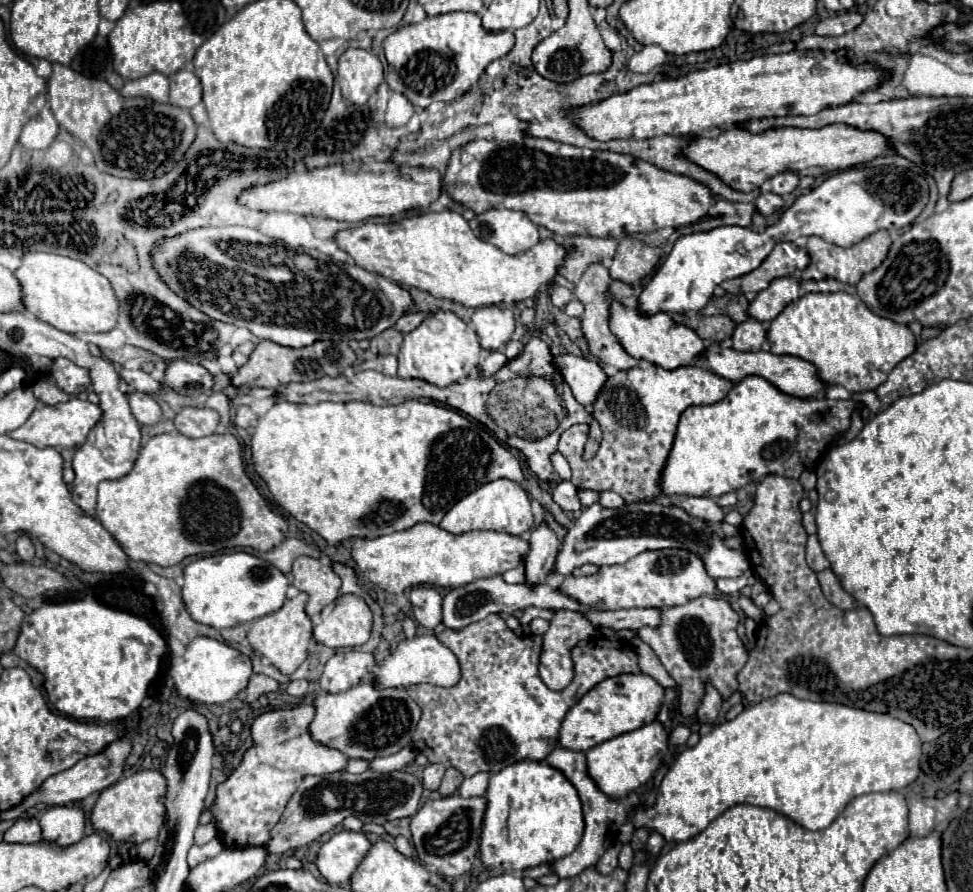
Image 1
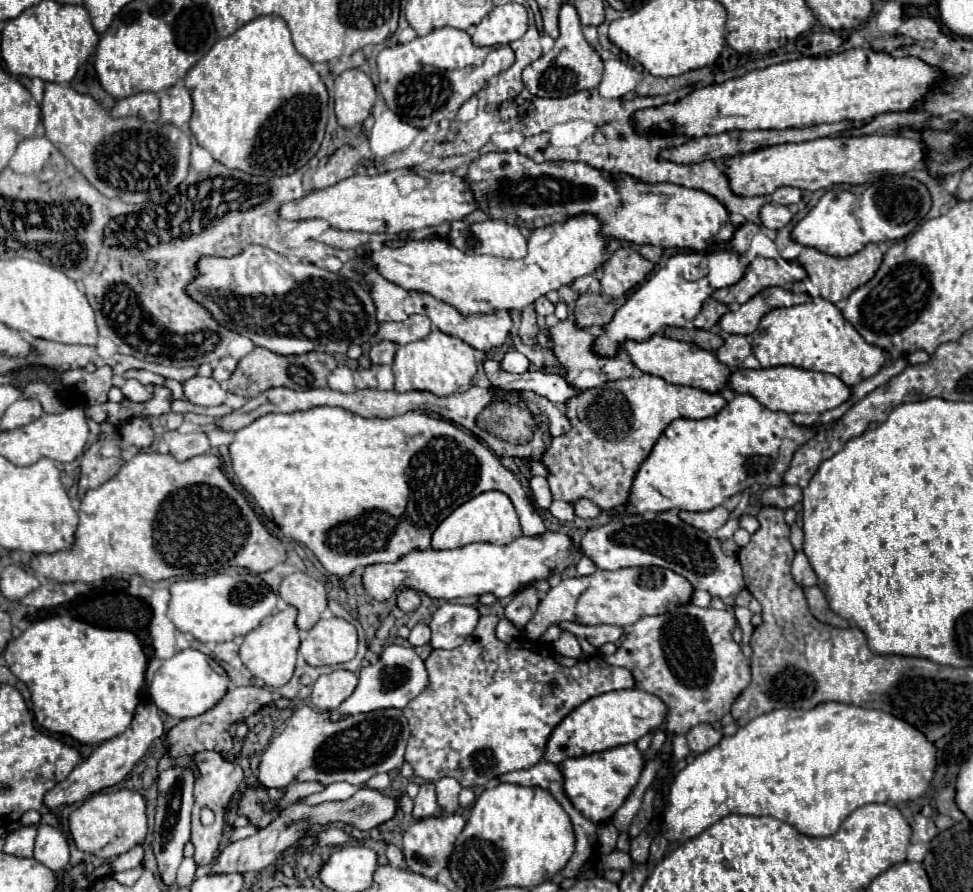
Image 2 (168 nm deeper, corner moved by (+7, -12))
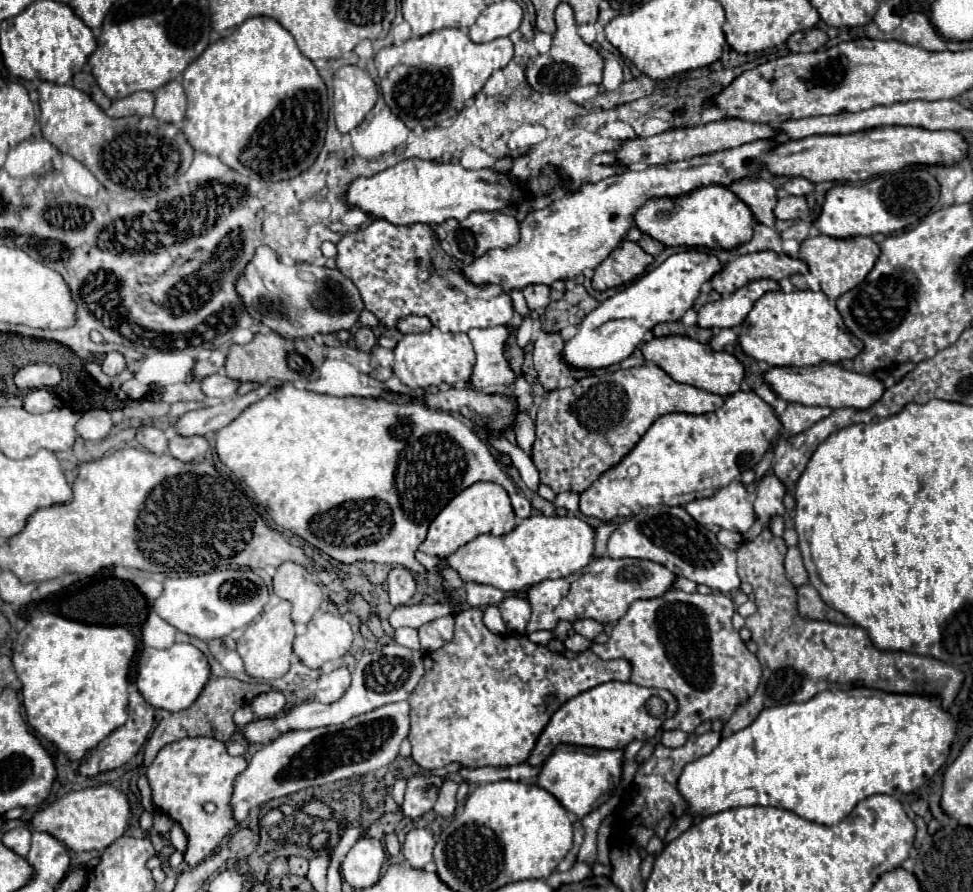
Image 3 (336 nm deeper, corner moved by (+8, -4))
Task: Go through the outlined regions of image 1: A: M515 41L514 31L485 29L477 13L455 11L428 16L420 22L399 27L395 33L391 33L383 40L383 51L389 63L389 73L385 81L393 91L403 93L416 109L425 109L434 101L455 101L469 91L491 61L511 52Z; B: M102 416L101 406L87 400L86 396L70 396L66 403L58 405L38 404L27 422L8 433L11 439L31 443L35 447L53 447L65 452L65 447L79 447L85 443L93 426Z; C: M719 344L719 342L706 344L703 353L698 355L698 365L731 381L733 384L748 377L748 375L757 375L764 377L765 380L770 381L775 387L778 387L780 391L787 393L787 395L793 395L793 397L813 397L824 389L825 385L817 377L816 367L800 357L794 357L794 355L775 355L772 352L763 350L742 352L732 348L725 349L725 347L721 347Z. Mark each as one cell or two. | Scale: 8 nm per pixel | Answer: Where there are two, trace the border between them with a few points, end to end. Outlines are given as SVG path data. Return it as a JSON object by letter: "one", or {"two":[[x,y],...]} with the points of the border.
{"A":"one","B":"one","C":"one"}

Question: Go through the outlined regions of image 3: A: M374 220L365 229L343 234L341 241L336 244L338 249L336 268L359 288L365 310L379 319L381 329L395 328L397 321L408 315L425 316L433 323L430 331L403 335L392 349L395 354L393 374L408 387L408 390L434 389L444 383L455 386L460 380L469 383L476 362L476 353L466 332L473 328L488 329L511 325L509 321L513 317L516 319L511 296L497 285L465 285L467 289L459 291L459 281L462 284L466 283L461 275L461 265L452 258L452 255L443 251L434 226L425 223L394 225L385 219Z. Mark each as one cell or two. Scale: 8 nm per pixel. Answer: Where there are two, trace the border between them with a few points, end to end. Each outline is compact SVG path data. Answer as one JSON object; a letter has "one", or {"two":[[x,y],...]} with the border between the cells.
{"A":{"two":[[433,326],[436,326],[441,331],[465,332]]}}

